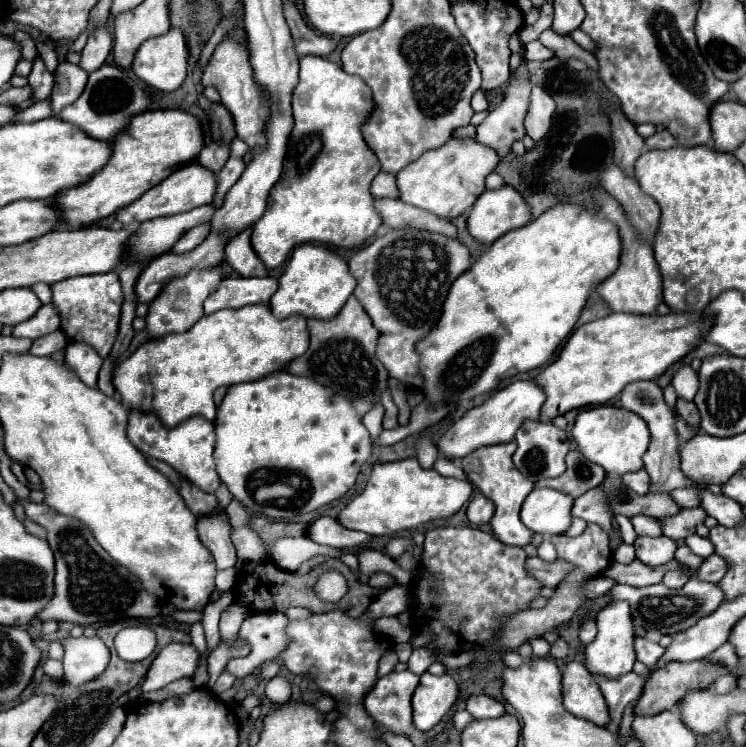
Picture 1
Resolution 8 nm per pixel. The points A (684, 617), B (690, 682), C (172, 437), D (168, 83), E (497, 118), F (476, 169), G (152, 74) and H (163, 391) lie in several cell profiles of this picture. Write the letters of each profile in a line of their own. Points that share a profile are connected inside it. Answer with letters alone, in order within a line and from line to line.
A
B
C
D G
E
F
H

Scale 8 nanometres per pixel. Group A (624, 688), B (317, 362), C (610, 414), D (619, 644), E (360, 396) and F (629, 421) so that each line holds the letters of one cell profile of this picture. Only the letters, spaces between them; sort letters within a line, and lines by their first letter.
A
B E
C F
D

